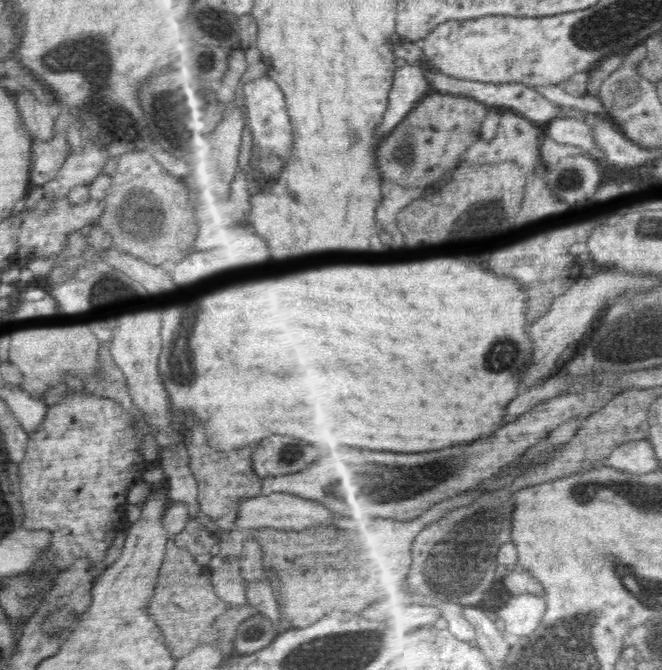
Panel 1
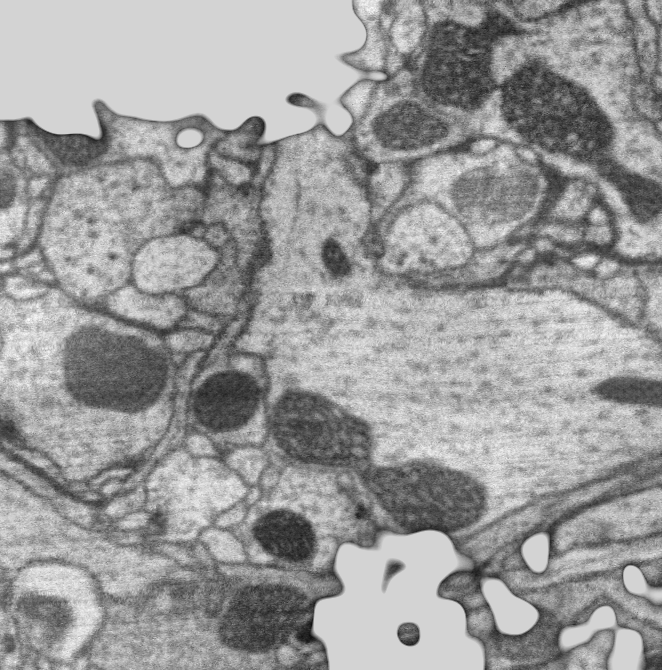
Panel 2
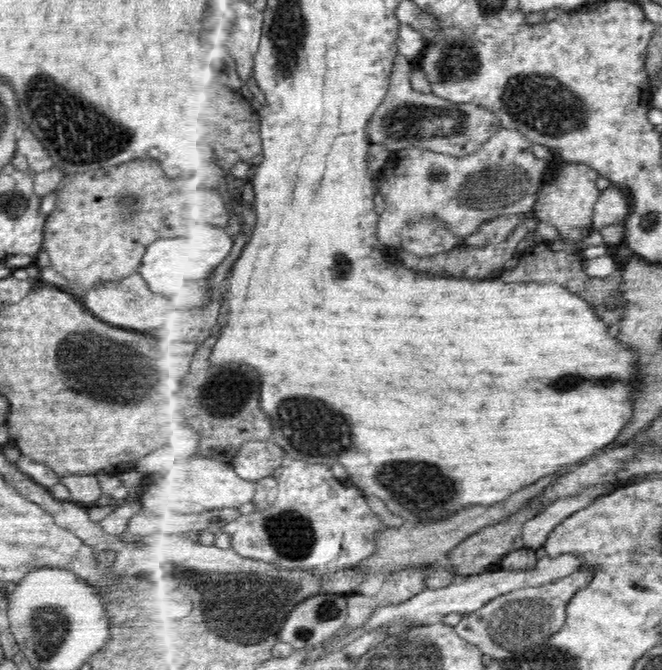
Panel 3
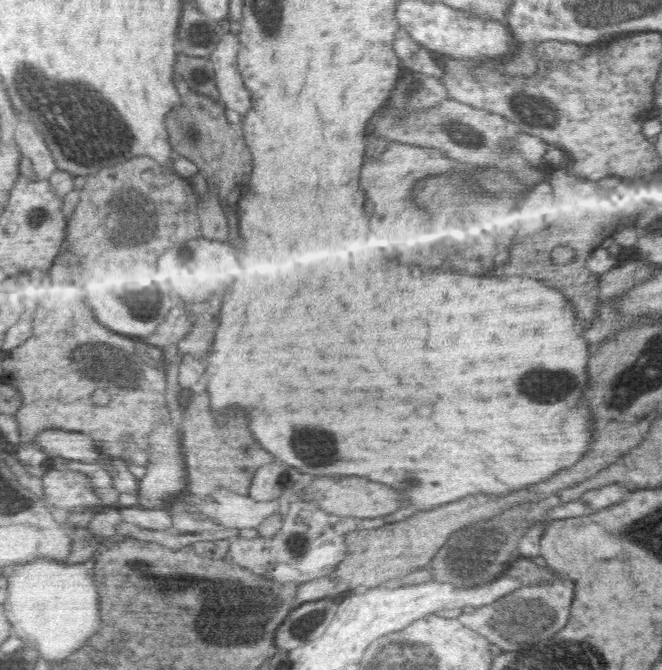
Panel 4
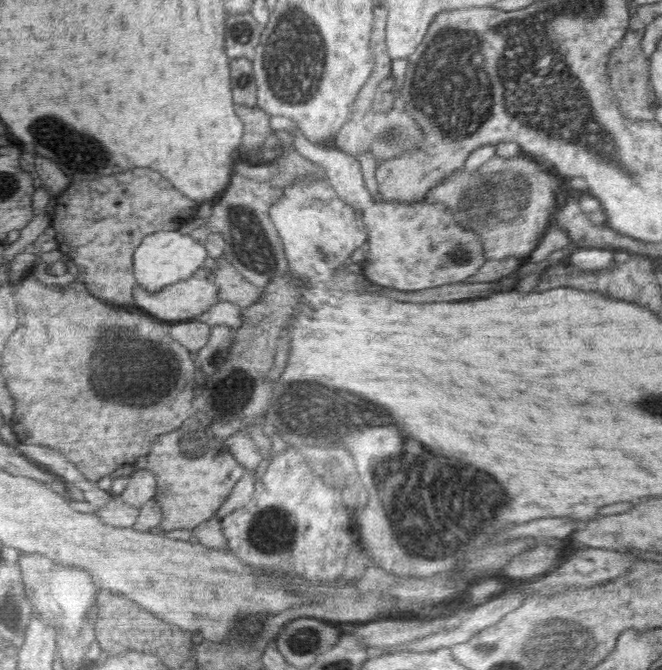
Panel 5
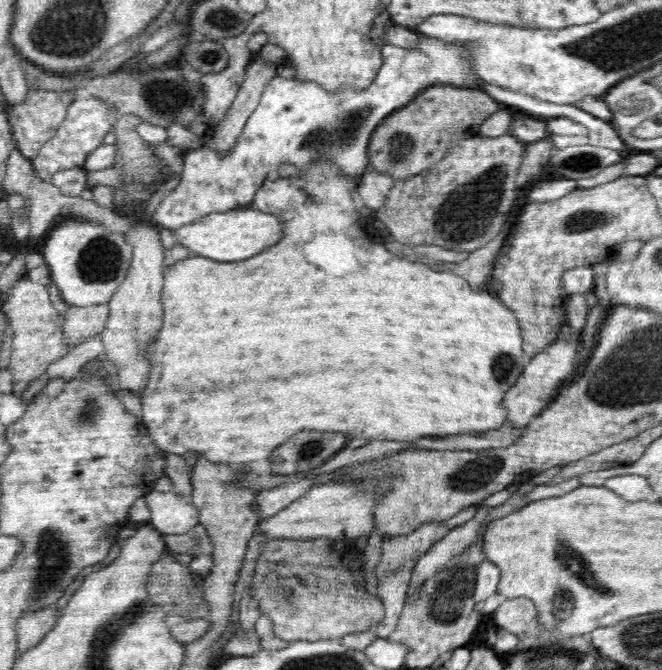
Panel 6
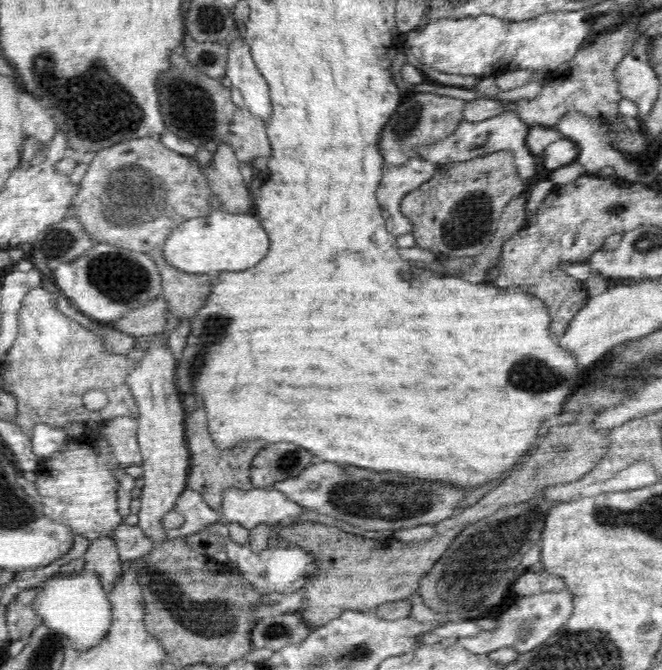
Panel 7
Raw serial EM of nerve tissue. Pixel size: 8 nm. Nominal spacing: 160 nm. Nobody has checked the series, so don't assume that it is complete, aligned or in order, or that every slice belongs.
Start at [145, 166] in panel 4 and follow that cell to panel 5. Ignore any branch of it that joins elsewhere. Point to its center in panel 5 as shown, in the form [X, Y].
[101, 219]

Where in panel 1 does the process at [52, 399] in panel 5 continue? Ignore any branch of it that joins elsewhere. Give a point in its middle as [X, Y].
[48, 339]

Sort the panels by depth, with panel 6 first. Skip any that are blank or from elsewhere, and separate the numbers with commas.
6, 1, 7, 4, 3, 2, 5

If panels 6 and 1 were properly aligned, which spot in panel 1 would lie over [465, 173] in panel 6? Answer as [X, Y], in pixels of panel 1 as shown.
[472, 195]

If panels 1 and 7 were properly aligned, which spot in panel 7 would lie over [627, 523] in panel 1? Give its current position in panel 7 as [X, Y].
[645, 530]

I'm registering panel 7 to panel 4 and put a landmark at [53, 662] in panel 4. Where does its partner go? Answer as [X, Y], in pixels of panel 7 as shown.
[74, 662]

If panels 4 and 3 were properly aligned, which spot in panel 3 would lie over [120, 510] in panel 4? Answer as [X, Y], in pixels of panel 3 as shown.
[120, 519]

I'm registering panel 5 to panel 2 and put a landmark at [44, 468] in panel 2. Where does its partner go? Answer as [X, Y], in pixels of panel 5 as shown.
[52, 463]

